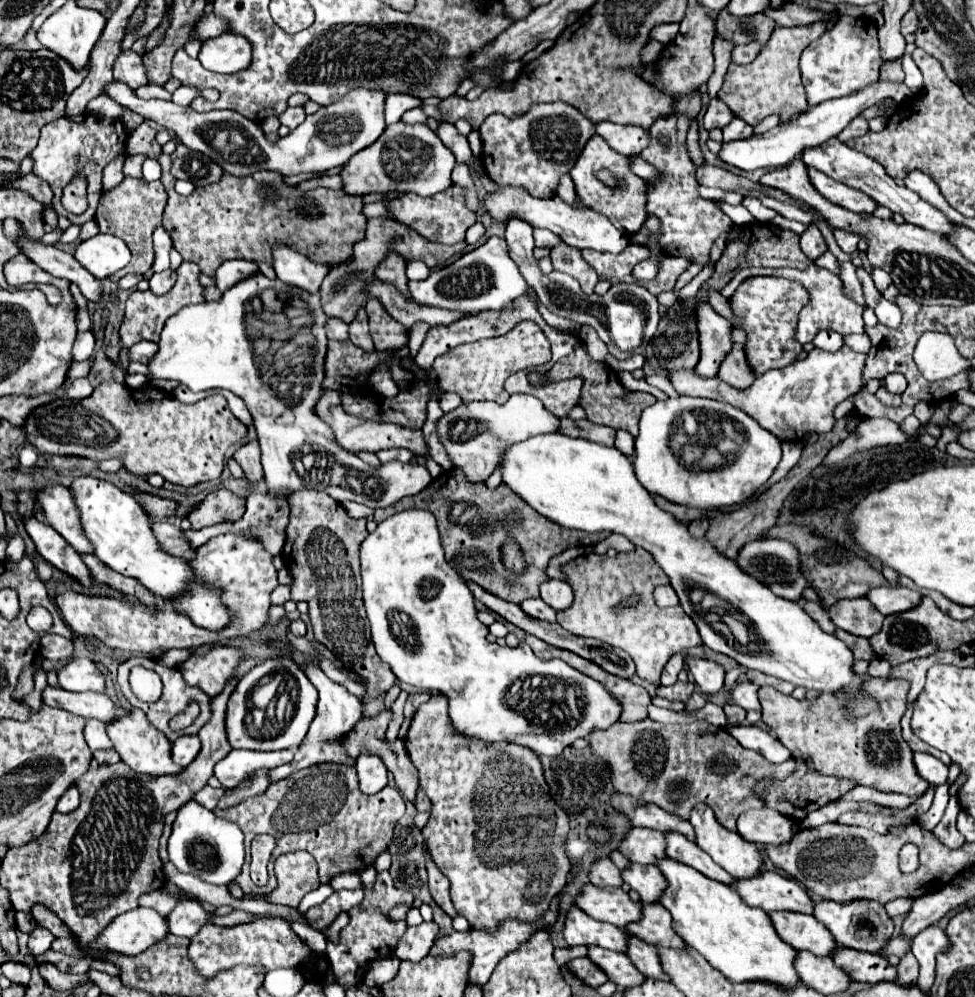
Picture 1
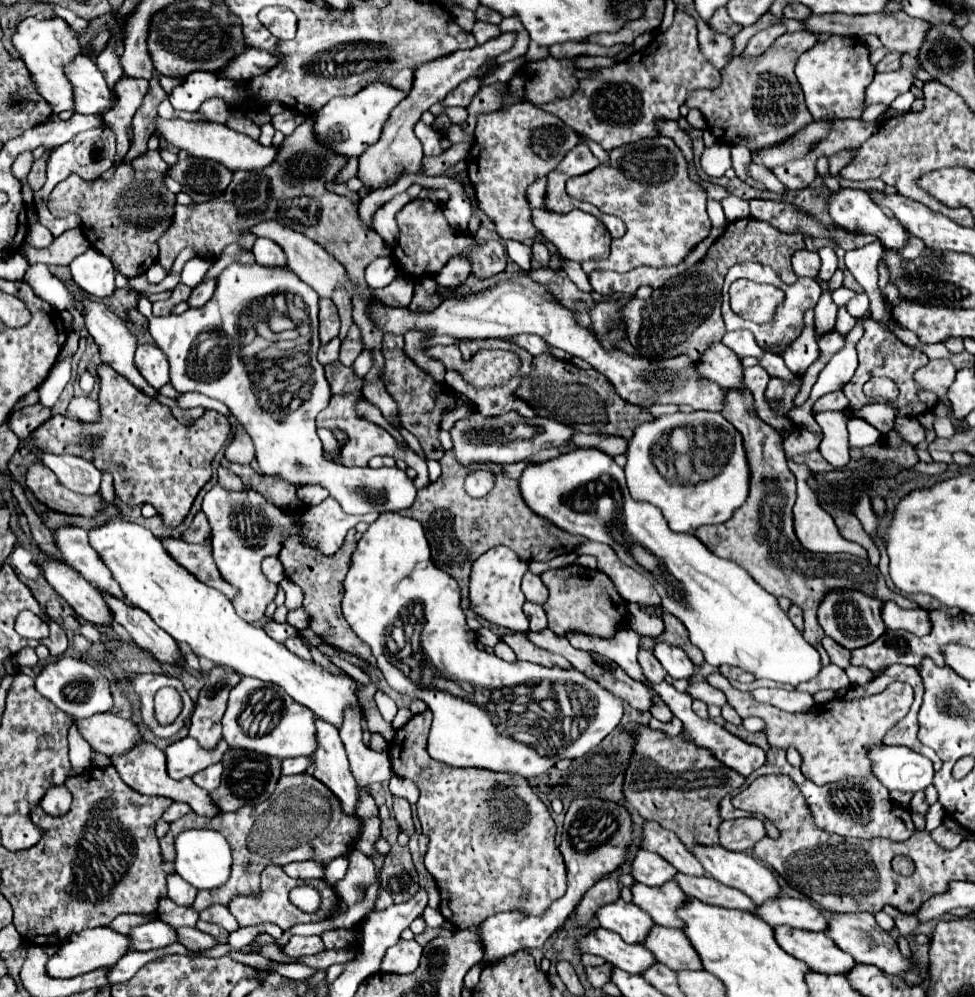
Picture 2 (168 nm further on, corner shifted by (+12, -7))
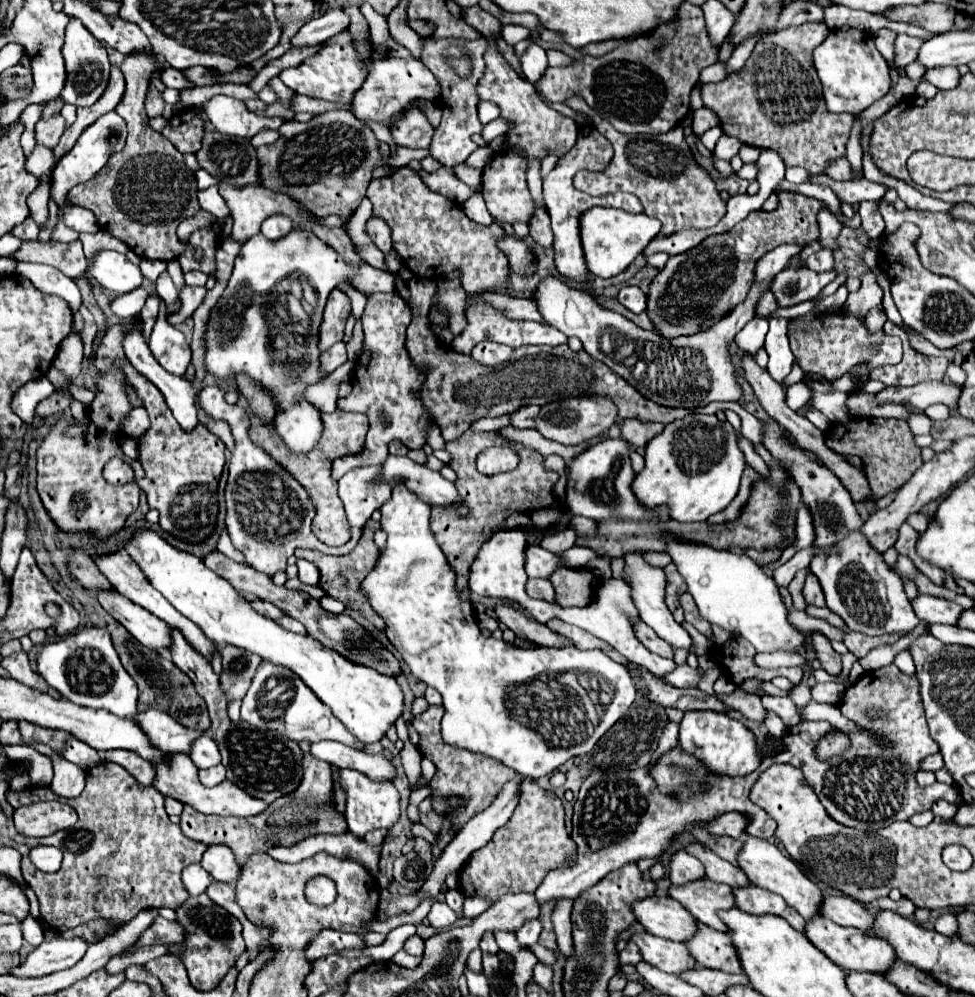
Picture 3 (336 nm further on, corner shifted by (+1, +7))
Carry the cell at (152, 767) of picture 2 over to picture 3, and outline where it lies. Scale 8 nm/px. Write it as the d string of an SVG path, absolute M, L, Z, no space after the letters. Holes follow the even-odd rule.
M171 754L169 762L163 764L155 764L153 766L157 776L155 776L155 788L169 798L175 798L191 808L195 808L201 814L215 814L215 816L239 816L239 818L247 818L247 816L255 816L261 814L261 810L267 808L267 802L261 802L259 798L253 798L249 794L245 794L241 788L233 786L233 782L223 780L221 784L207 788L199 782L197 778L197 766L193 766L193 760L185 754Z

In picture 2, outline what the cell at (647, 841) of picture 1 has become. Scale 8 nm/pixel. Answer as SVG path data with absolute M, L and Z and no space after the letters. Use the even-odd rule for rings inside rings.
M640 848L632 860L632 876L636 882L648 884L648 886L660 886L668 880L672 880L676 874L676 868L666 862L662 856L648 852Z

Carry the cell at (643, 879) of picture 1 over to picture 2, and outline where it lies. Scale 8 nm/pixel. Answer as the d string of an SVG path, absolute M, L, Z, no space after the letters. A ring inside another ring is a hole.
M634 882L632 884L632 902L638 904L656 924L668 928L682 928L682 920L676 916L676 908L686 898L676 882L666 882L658 888L650 888L646 884Z

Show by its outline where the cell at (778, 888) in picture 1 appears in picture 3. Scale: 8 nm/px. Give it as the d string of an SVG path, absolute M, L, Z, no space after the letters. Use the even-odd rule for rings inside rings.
M825 896L821 914L839 926L851 926L859 928L867 934L873 934L873 918L875 914L861 902L849 898L849 896Z

